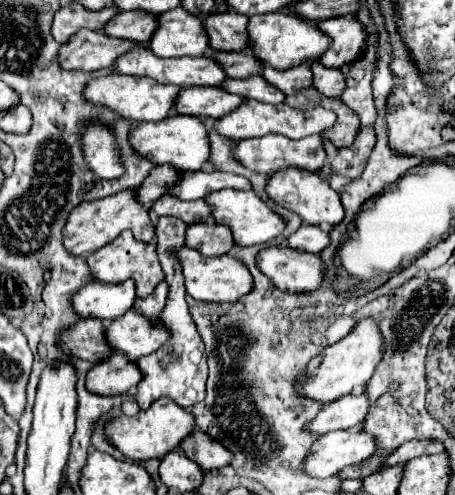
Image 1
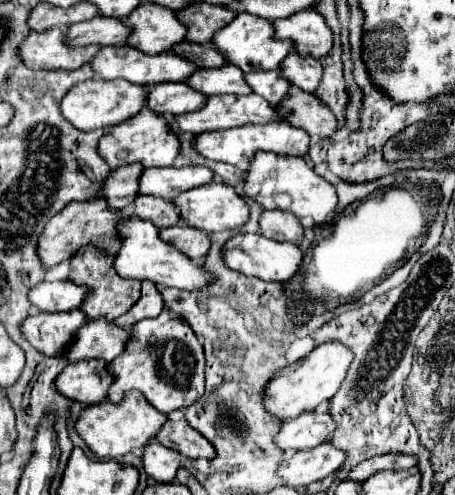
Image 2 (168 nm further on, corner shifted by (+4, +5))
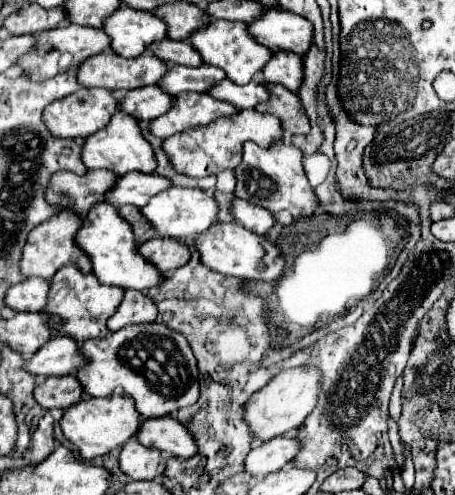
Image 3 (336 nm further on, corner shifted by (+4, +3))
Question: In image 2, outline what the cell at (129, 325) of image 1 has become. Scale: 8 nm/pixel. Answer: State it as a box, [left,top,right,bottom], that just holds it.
[64,319,128,363]

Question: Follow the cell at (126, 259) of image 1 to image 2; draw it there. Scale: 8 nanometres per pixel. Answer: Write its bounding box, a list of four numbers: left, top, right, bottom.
[68,245,140,321]

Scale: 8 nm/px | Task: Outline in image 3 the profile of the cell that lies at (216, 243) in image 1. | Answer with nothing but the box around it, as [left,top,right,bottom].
[140,237,190,273]

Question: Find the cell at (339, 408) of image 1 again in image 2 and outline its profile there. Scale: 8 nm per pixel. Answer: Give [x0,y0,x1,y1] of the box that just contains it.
[276,411,334,451]

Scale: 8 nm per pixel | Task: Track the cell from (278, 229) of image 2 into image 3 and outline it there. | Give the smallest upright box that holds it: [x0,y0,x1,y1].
[232,199,276,235]

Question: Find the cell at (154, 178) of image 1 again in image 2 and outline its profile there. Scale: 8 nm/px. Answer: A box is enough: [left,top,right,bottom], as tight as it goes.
[98,163,142,211]

